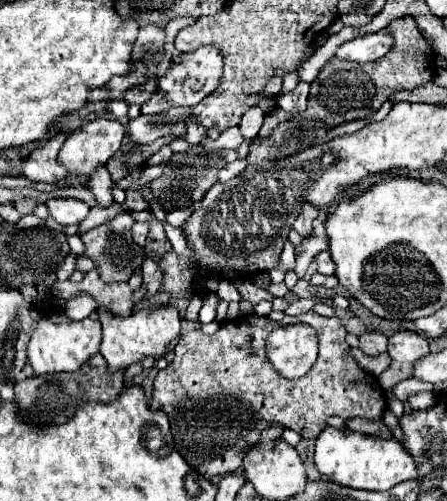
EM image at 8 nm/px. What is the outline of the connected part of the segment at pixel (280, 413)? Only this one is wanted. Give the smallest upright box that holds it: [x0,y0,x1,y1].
[152,311,386,481]

